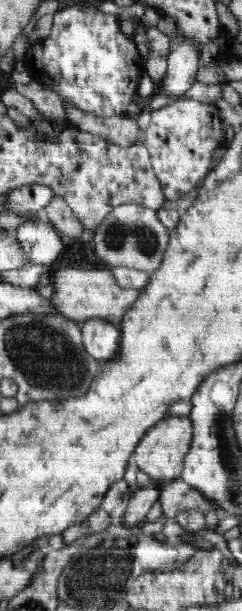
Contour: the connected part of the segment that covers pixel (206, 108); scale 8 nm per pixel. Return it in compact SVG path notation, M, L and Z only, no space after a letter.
M191 98L179 99L151 113L144 145L148 148L154 173L168 201L186 197L210 171L214 151L223 143L221 121L216 105Z

